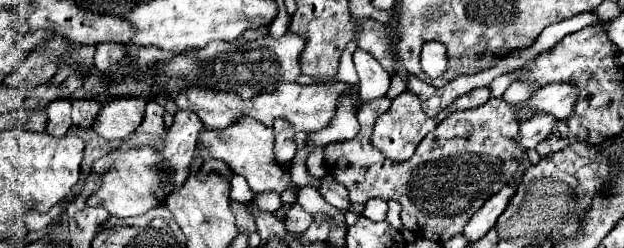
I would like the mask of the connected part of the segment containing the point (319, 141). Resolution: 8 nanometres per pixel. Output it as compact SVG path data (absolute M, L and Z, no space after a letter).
M341 97L337 115L333 117L331 125L325 127L323 131L307 135L307 139L305 139L307 153L311 153L311 151L315 151L319 147L325 147L327 143L333 143L333 141L353 139L357 135L357 131L359 131L359 123L357 123L357 115L355 113L357 111L353 109L351 99L349 97Z

